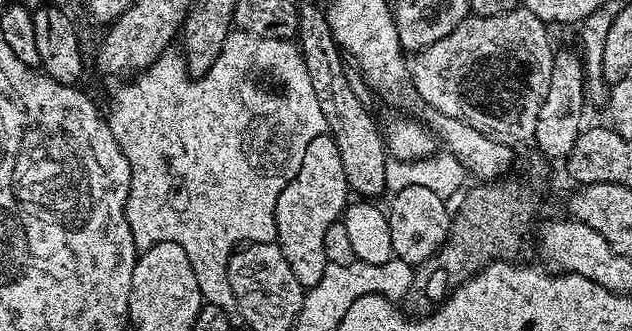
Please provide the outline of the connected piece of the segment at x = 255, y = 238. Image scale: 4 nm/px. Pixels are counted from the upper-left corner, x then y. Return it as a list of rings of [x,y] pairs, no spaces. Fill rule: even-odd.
[[[234,30],[229,33],[227,39],[223,42],[223,50],[219,50],[219,58],[215,58],[215,66],[211,66],[211,70],[207,70],[205,76],[198,76],[196,78],[190,76],[189,68],[185,65],[185,57],[180,51],[170,50],[164,52],[150,68],[145,68],[142,72],[136,73],[128,82],[121,82],[117,89],[113,92],[113,101],[109,104],[109,112],[107,108],[107,119],[109,121],[109,129],[113,132],[113,139],[119,142],[121,153],[125,156],[127,166],[131,170],[131,186],[127,194],[127,206],[125,213],[127,214],[127,222],[131,226],[131,234],[135,246],[139,250],[144,250],[155,246],[159,242],[179,242],[179,246],[183,246],[183,250],[187,250],[187,258],[191,258],[191,270],[195,270],[195,278],[199,282],[199,290],[201,291],[202,301],[209,302],[214,298],[231,297],[231,282],[227,278],[227,270],[229,269],[229,257],[233,255],[238,246],[244,245],[246,242],[250,244],[271,244],[277,239],[277,231],[275,230],[275,202],[279,202],[279,194],[283,194],[283,186],[287,186],[287,182],[291,182],[291,178],[295,178],[295,174],[299,174],[299,166],[303,162],[303,154],[315,138],[322,138],[326,135],[327,129],[325,126],[325,119],[323,118],[323,110],[319,110],[319,98],[315,98],[313,87],[311,86],[311,77],[307,75],[307,66],[301,57],[301,49],[292,39],[280,40],[279,38],[265,38],[255,37],[243,31]],[[261,76],[266,76],[278,92],[261,92]]]

